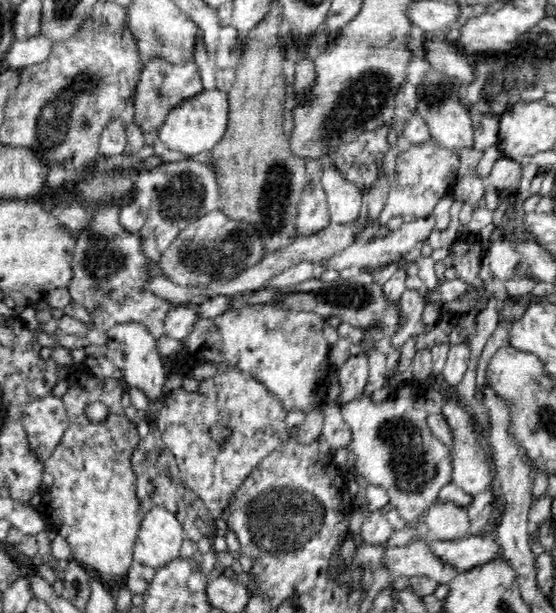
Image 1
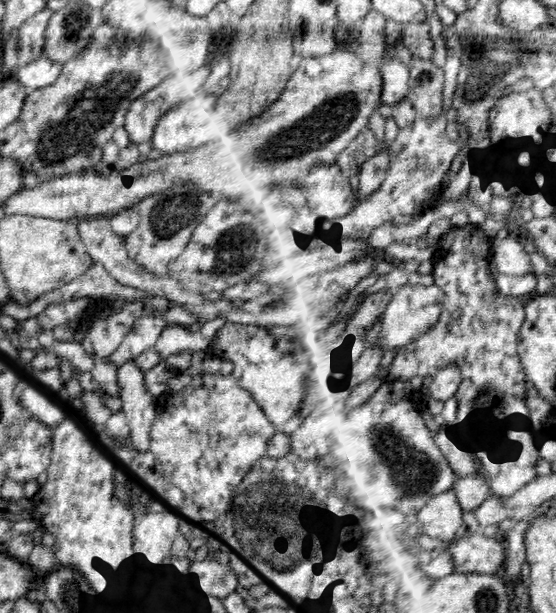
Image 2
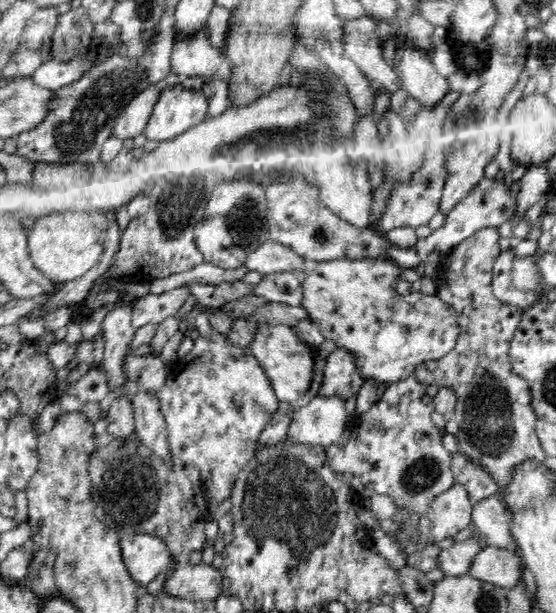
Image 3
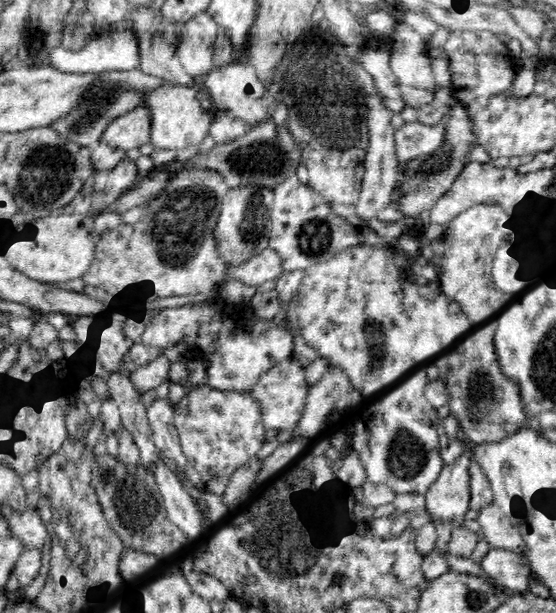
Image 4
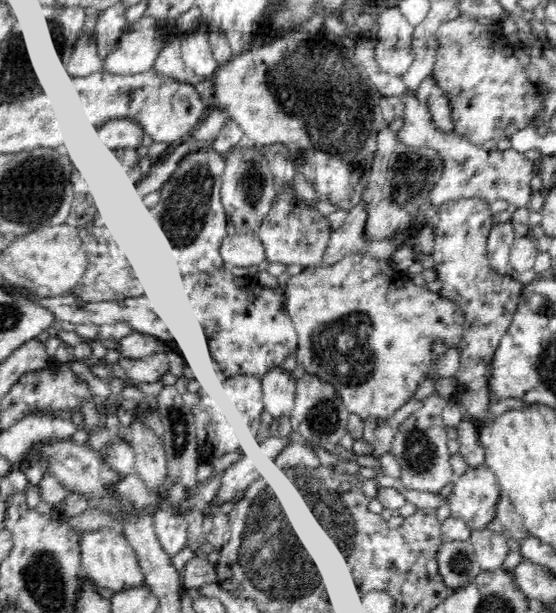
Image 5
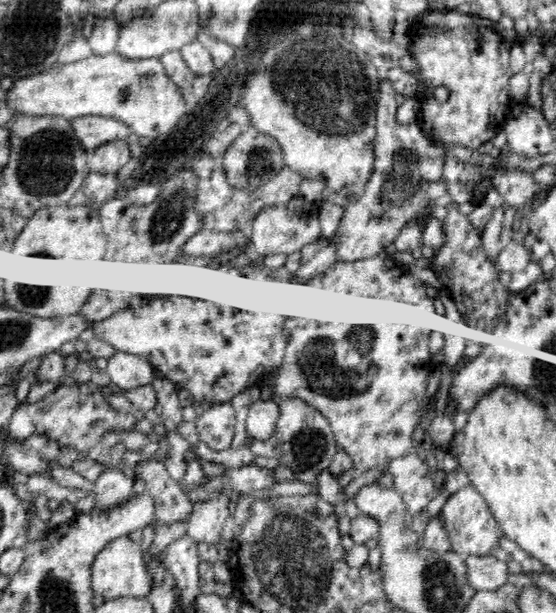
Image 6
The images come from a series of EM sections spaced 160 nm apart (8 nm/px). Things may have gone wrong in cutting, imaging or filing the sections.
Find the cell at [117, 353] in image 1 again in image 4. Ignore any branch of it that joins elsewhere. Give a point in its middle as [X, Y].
[180, 507]

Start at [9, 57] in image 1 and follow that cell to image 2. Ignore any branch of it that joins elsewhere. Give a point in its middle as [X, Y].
[42, 72]

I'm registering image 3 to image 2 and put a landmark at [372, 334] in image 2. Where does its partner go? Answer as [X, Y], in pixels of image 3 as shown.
[389, 337]

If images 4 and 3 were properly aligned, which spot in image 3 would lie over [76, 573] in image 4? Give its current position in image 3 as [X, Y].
[60, 562]

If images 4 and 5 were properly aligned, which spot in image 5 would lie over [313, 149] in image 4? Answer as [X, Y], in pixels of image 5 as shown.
[314, 148]

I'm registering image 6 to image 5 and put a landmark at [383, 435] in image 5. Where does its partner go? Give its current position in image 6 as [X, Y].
[373, 452]

